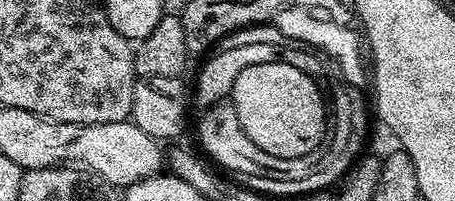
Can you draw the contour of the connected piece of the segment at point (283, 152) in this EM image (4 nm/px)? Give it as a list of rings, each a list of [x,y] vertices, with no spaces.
[[[269,63],[243,69],[236,77],[232,102],[244,133],[272,157],[295,159],[315,154],[322,138],[327,138],[328,103],[323,88],[296,65]]]

